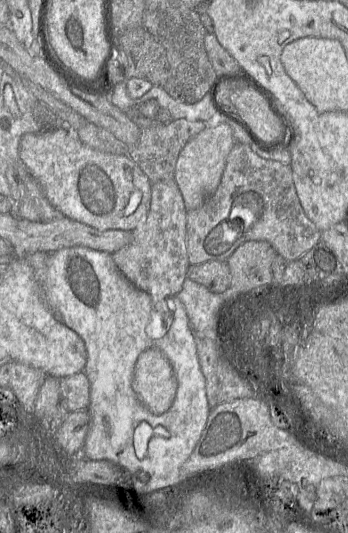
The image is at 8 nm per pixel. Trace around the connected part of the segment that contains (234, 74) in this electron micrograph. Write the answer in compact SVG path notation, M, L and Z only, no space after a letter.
M207 33L204 46L208 58L221 79L242 79L251 77L242 71L238 62L223 48L214 33Z

